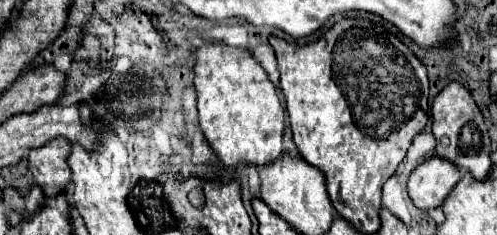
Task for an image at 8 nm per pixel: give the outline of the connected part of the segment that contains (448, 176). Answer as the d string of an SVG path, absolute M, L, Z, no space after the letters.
M435 155L425 159L411 171L407 191L421 211L429 211L431 207L439 207L445 201L459 179L459 169L455 165L449 165L449 161L441 161L441 157Z

